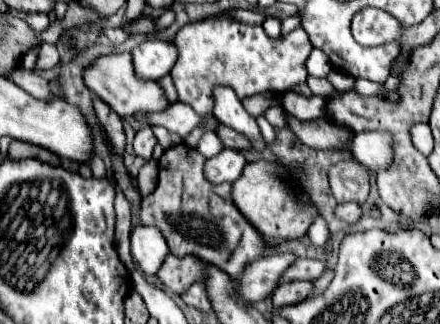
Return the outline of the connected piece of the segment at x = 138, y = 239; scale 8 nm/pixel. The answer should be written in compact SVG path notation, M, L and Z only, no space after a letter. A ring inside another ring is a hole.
M138 225L130 235L130 251L134 265L142 267L146 275L156 275L168 255L168 245L160 229Z

